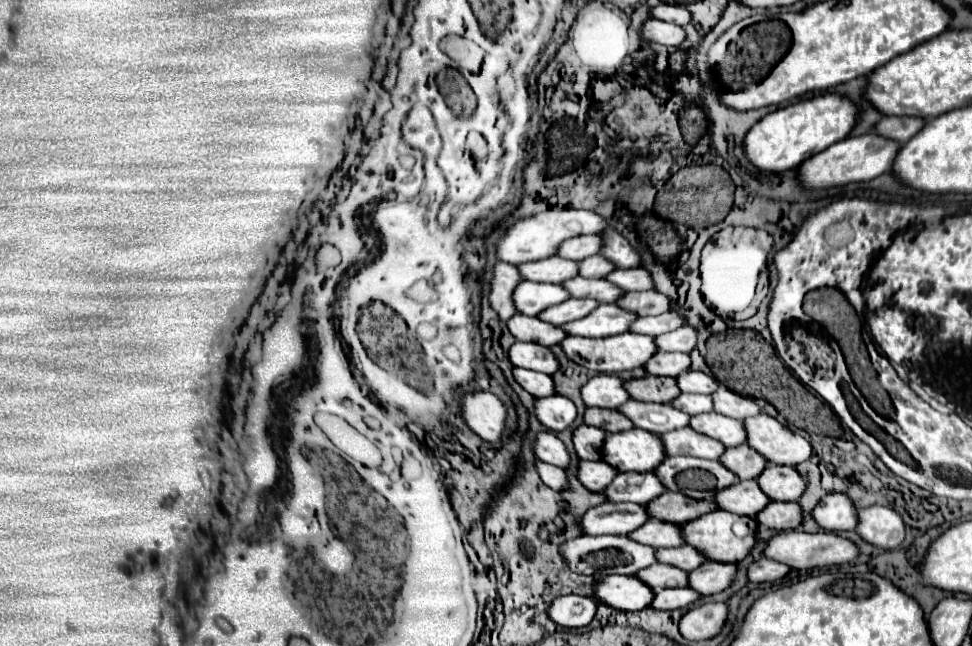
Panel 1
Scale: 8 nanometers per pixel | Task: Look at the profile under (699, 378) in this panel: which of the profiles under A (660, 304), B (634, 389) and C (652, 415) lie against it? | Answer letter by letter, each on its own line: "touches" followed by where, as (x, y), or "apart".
A: apart
B: touches (677, 385)
C: apart

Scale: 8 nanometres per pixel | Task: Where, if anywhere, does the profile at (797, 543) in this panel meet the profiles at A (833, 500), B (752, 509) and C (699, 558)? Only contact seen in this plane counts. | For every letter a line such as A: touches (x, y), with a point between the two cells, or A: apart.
A: touches (832, 531)
B: apart
C: apart

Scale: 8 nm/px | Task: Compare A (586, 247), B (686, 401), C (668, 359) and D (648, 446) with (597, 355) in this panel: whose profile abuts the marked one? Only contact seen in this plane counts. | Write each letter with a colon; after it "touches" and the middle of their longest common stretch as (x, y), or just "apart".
A: apart
B: apart
C: touches (649, 359)
D: apart

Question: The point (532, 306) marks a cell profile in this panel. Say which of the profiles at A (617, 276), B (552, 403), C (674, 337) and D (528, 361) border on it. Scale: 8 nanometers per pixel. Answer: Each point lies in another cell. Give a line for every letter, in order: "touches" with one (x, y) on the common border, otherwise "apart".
A: apart
B: apart
C: apart
D: apart

